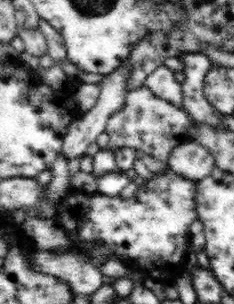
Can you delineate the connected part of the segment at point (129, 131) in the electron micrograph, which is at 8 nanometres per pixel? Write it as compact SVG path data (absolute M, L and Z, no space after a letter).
M140 86L128 91L123 108L108 116L105 132L110 137L112 147L120 149L126 146L142 150L144 154L166 163L174 148L193 140L193 124L194 121L185 109L158 98L148 87Z

